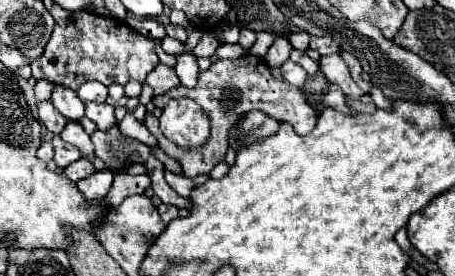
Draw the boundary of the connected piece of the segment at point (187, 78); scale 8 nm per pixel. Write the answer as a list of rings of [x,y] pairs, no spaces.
[[[191,53],[179,55],[179,57],[177,57],[175,71],[177,71],[177,77],[179,77],[181,85],[185,85],[185,87],[195,87],[195,83],[197,83],[197,73],[199,73],[195,55],[191,55]]]

